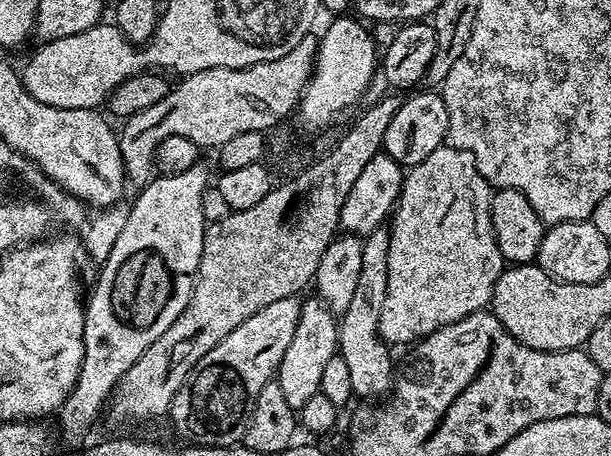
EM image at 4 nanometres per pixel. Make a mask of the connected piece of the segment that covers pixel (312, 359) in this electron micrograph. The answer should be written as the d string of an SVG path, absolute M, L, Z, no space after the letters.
M311 296L311 299L303 302L297 330L293 332L293 340L289 340L289 348L285 348L285 356L277 371L281 396L285 396L286 403L296 412L305 404L305 400L309 400L309 396L319 393L325 363L336 354L338 348L339 328L336 315L332 314L318 297Z

